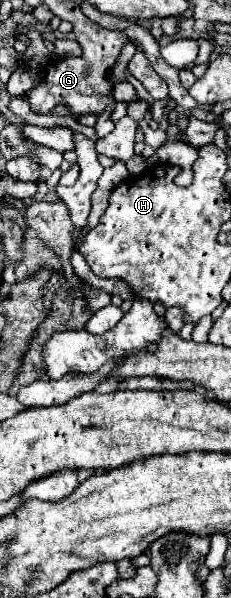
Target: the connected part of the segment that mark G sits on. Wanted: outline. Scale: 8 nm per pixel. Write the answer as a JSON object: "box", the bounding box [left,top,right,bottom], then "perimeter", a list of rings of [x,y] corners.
{"box":[25,22,129,114],"perimeter":[[[95,22],[93,24],[93,38],[101,38],[93,44],[93,50],[85,50],[83,56],[79,58],[61,58],[61,60],[53,60],[47,70],[45,70],[45,78],[41,80],[39,86],[31,88],[25,98],[31,104],[31,110],[37,114],[49,114],[57,104],[65,102],[73,108],[73,114],[101,114],[109,102],[113,102],[113,88],[111,82],[107,80],[107,74],[111,70],[111,66],[115,64],[121,48],[129,42],[129,38],[125,36],[125,32],[117,32],[117,30],[107,30],[101,28]]]}

